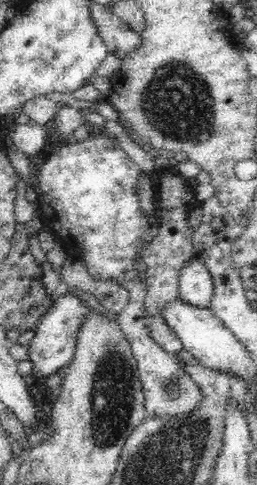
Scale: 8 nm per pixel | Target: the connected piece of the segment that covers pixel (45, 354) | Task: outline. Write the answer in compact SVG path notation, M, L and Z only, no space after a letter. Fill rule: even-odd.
M70 294L58 298L50 309L38 320L34 328L34 337L27 347L28 361L30 361L34 377L52 377L65 370L74 359L75 329L79 324L79 317L85 312L86 305L77 297Z

